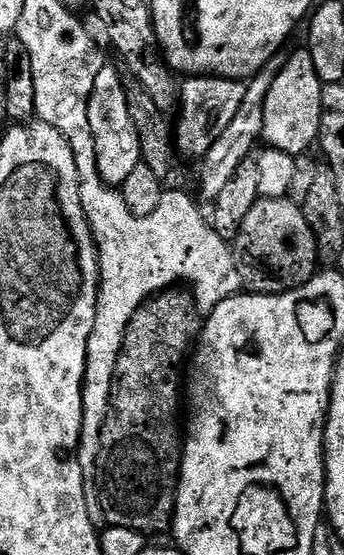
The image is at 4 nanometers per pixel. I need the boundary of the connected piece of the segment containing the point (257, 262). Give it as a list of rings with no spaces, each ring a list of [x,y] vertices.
[[[292,198],[283,199],[258,199],[255,205],[251,205],[251,213],[247,213],[246,220],[237,230],[236,239],[232,240],[235,265],[239,269],[239,277],[242,284],[255,295],[282,295],[288,291],[299,289],[313,276],[318,274],[319,260],[317,258],[317,246],[315,245],[315,233],[311,233],[311,225],[307,225],[302,204],[292,203]]]

